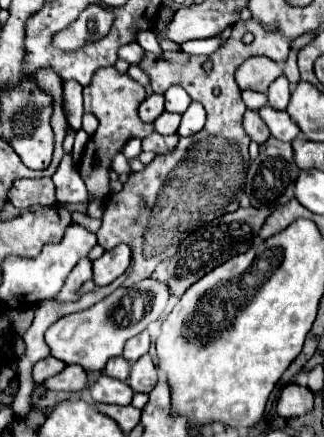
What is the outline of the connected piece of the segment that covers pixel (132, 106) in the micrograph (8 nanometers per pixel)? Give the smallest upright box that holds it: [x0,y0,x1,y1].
[79,67,155,199]

